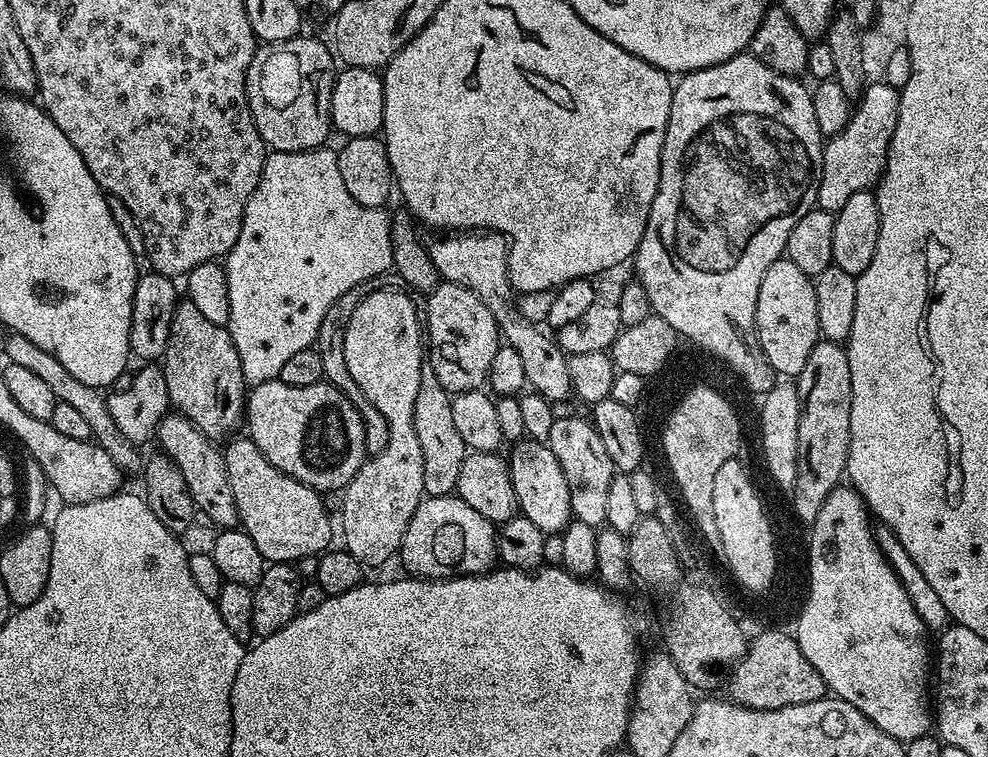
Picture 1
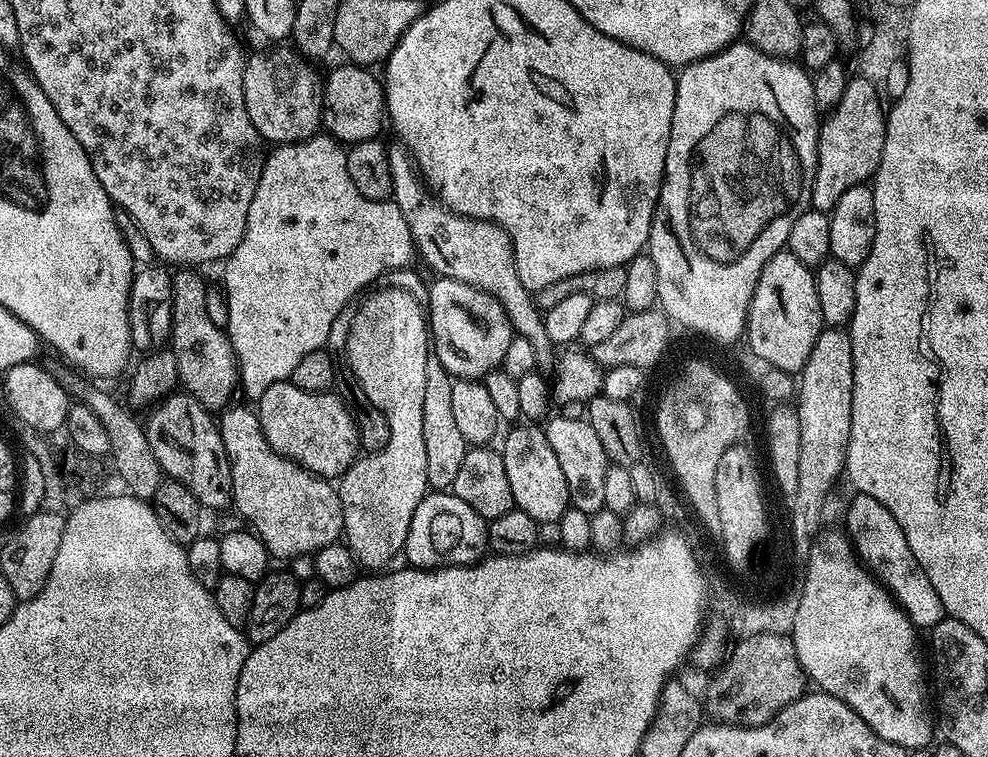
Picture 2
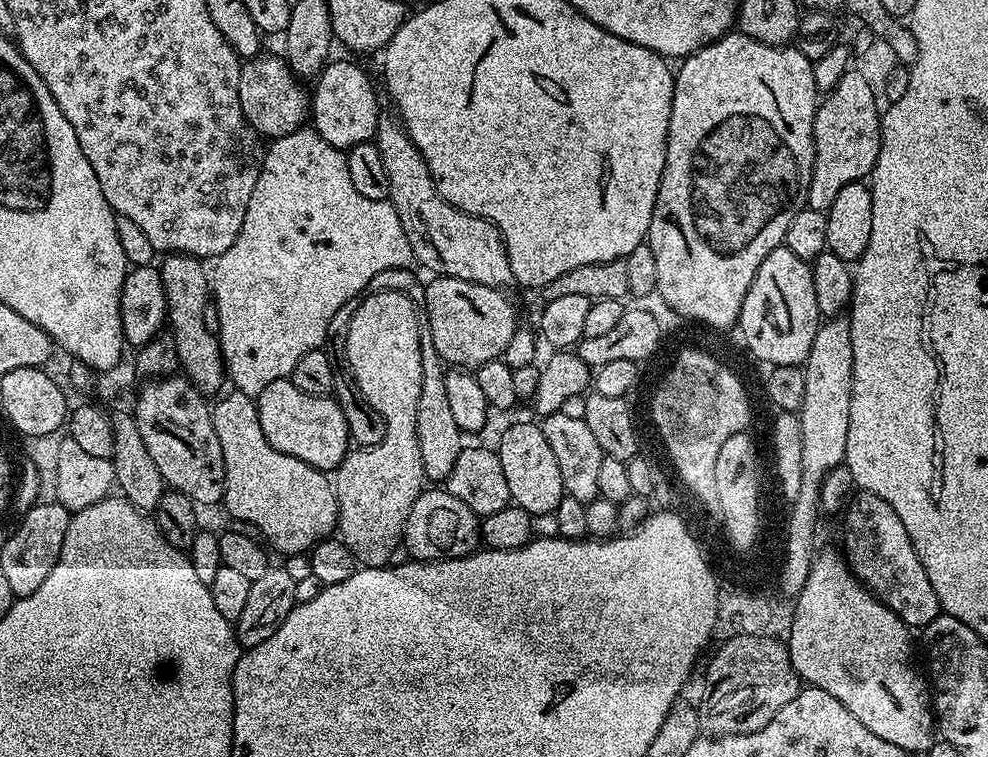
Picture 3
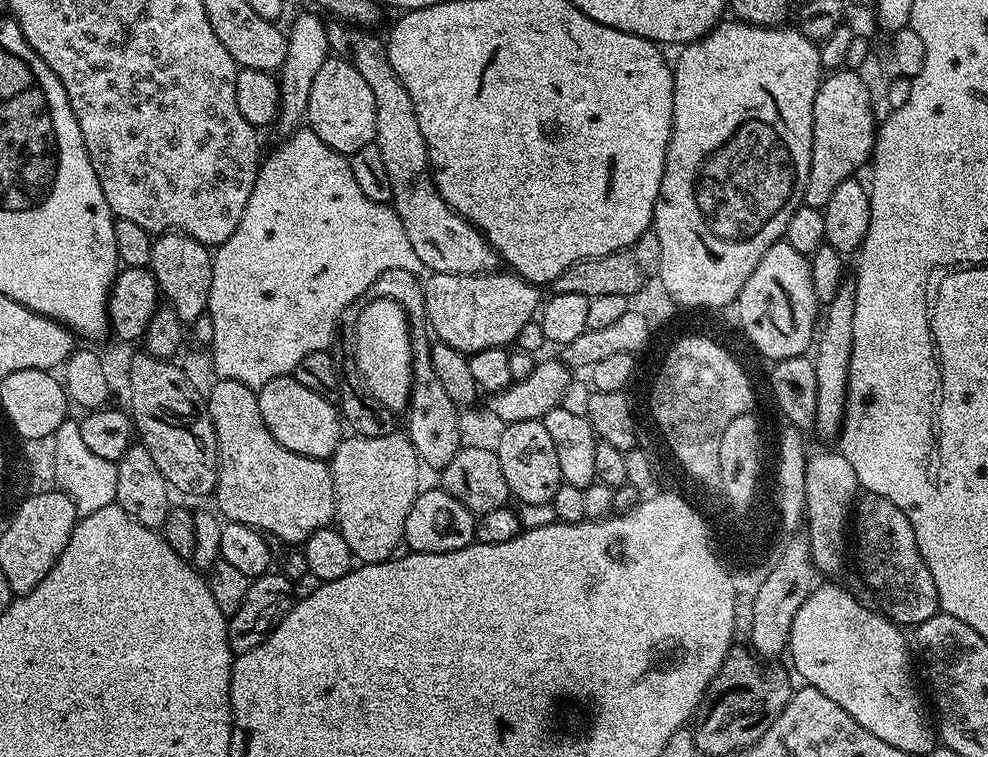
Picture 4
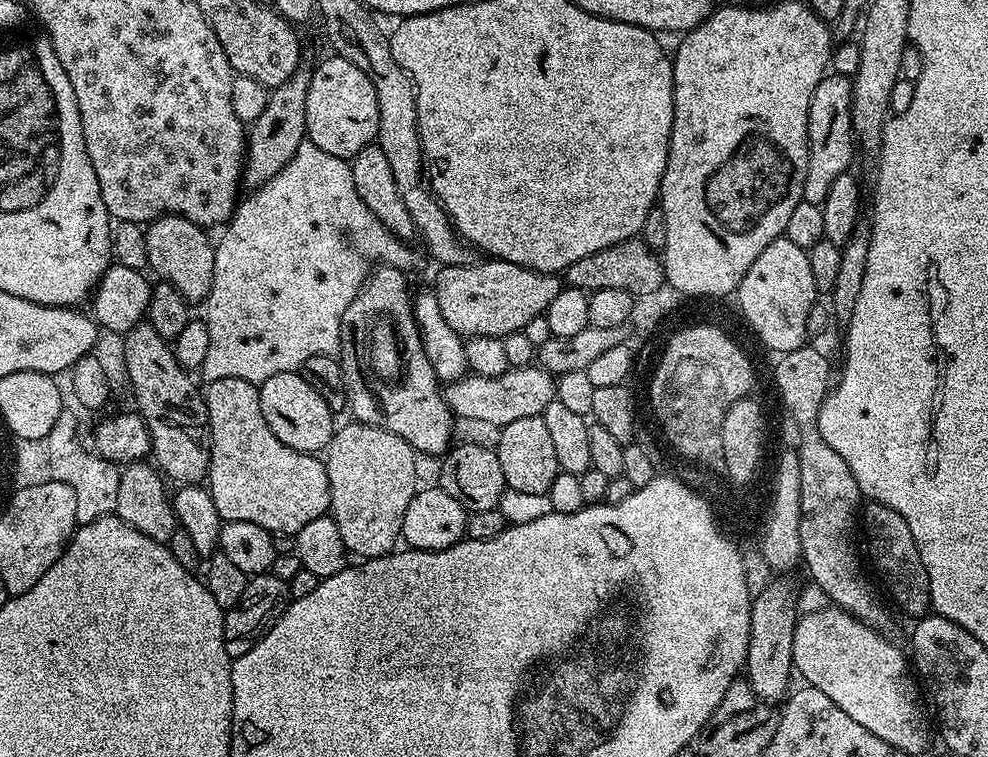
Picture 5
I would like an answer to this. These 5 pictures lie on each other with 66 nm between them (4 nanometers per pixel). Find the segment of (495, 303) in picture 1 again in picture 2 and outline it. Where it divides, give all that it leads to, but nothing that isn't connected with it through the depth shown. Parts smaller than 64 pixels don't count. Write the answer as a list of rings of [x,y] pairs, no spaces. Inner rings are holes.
[[[389,147],[388,161],[392,179],[390,199],[398,206],[398,210],[402,210],[406,226],[410,226],[412,242],[419,258],[421,256],[436,271],[437,277],[454,282],[466,282],[466,286],[474,286],[490,294],[490,298],[494,298],[498,306],[502,306],[513,333],[530,342],[537,365],[541,369],[551,369],[554,364],[554,345],[548,339],[544,317],[536,308],[533,295],[526,290],[517,276],[510,236],[502,230],[502,226],[498,226],[492,220],[458,216],[433,199],[426,191],[411,157],[403,147]]]

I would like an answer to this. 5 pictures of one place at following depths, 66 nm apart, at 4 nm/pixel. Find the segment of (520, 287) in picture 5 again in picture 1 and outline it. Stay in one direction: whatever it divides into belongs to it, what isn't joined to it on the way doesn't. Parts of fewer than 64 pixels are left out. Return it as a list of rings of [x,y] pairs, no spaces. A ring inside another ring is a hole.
[[[441,282],[427,293],[426,360],[438,374],[438,382],[449,392],[469,392],[480,388],[488,379],[490,362],[500,349],[502,337],[494,315],[470,290],[457,284]]]

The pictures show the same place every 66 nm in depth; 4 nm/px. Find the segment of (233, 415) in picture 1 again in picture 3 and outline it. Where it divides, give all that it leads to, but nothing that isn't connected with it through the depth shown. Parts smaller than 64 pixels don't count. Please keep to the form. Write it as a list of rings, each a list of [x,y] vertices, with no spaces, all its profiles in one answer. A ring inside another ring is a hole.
[[[173,252],[165,255],[158,267],[168,303],[166,324],[169,329],[172,327],[170,335],[178,350],[180,368],[201,394],[209,394],[219,393],[225,387],[226,367],[217,333],[208,329],[208,320],[204,317],[210,312],[210,272],[204,269],[204,264],[203,259],[187,256],[185,252]]]

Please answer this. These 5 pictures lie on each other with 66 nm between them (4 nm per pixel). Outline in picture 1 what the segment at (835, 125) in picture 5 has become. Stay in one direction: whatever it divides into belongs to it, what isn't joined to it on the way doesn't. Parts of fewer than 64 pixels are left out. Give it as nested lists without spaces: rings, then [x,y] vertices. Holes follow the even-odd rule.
[[[872,82],[855,101],[852,116],[838,134],[827,137],[822,158],[822,174],[818,182],[816,203],[819,208],[835,214],[846,206],[854,194],[875,189],[888,161],[894,126],[898,126],[900,93],[885,82]]]

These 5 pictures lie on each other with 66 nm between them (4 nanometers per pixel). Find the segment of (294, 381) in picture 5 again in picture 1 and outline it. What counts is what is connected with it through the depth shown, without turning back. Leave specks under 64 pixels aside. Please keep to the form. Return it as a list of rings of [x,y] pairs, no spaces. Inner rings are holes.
[[[277,378],[255,385],[246,396],[246,428],[247,424],[247,435],[256,443],[258,450],[262,450],[270,466],[321,494],[339,493],[347,488],[366,459],[364,423],[358,410],[347,394],[327,382],[314,386],[290,386]]]

